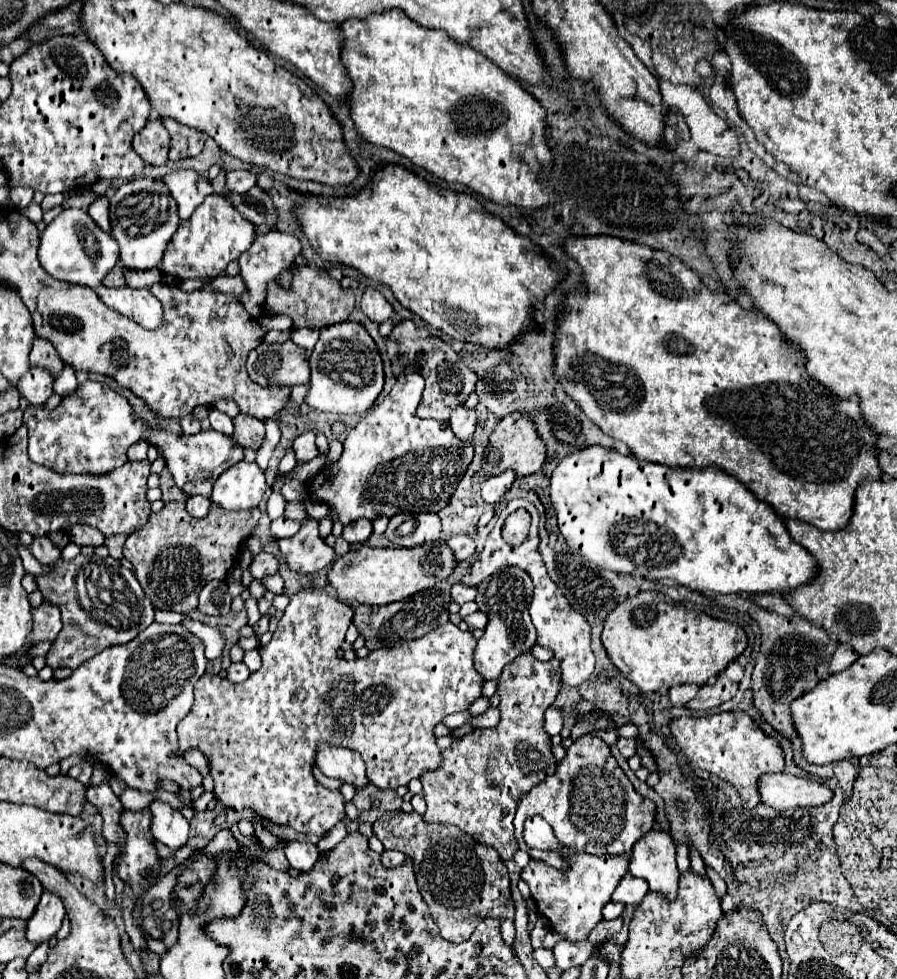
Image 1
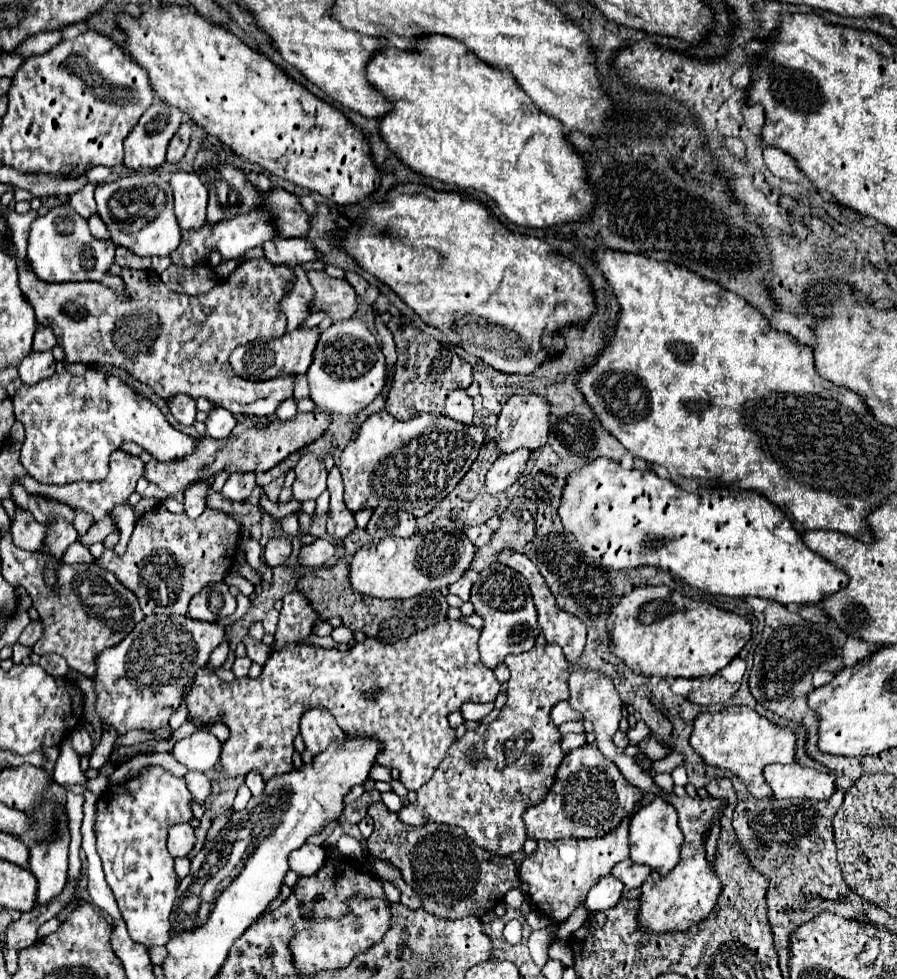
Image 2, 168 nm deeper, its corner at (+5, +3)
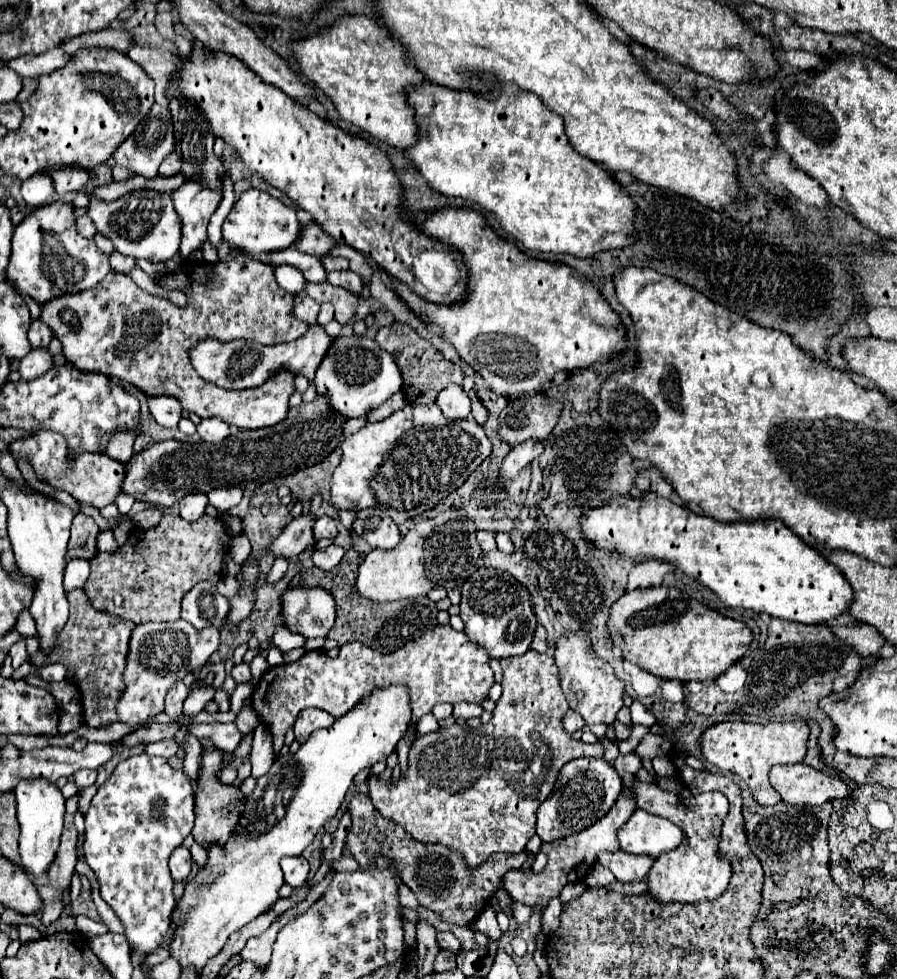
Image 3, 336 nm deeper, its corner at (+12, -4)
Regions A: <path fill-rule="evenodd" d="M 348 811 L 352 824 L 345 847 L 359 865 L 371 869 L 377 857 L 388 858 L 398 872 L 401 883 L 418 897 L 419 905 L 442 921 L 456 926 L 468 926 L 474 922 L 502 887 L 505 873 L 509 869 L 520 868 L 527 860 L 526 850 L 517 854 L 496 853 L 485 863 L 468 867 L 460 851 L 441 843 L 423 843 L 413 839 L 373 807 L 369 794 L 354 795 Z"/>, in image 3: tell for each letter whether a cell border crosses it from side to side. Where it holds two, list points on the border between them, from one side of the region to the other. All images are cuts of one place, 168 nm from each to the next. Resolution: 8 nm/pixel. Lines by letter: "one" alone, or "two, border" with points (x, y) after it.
A: one

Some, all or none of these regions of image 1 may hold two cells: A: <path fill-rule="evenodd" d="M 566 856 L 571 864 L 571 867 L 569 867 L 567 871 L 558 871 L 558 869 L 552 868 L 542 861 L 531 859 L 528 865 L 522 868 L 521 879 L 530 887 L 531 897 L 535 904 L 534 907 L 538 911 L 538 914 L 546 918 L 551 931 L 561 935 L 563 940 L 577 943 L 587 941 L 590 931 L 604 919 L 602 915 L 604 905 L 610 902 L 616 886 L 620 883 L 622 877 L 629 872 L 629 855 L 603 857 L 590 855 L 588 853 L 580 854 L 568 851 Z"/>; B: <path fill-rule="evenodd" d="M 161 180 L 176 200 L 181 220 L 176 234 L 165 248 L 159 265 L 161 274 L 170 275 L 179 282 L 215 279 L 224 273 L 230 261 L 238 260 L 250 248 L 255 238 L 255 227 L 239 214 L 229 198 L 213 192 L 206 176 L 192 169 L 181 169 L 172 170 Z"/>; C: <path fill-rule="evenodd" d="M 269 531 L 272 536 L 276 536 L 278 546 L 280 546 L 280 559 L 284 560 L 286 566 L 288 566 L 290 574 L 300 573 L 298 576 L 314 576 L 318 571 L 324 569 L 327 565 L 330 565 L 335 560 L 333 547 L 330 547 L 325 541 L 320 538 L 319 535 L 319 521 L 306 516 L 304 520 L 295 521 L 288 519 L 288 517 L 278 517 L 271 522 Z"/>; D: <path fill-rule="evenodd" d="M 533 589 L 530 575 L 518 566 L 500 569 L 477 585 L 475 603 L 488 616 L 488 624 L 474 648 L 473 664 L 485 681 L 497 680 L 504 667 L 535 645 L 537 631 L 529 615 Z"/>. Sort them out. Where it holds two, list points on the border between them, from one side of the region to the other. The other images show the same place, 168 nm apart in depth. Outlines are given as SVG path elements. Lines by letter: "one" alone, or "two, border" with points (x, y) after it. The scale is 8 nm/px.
A: one
B: two, border (213, 192), (189, 217), (181, 220)
C: two, border (301, 522), (300, 528), (293, 534), (278, 539)
D: one

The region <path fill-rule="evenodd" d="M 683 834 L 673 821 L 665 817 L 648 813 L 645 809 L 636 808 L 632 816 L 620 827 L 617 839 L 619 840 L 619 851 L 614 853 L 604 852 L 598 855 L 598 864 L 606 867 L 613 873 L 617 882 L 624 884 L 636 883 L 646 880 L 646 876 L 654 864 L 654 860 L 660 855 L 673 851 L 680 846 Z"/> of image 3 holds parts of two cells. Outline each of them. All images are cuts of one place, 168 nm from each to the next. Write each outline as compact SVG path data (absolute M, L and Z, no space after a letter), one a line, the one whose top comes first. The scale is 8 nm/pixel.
M639 808L617 834L620 850L625 854L644 855L655 860L679 847L682 838L680 827L673 821Z
M621 850L598 855L598 864L609 869L617 882L624 884L646 880L654 860L644 855L625 854Z

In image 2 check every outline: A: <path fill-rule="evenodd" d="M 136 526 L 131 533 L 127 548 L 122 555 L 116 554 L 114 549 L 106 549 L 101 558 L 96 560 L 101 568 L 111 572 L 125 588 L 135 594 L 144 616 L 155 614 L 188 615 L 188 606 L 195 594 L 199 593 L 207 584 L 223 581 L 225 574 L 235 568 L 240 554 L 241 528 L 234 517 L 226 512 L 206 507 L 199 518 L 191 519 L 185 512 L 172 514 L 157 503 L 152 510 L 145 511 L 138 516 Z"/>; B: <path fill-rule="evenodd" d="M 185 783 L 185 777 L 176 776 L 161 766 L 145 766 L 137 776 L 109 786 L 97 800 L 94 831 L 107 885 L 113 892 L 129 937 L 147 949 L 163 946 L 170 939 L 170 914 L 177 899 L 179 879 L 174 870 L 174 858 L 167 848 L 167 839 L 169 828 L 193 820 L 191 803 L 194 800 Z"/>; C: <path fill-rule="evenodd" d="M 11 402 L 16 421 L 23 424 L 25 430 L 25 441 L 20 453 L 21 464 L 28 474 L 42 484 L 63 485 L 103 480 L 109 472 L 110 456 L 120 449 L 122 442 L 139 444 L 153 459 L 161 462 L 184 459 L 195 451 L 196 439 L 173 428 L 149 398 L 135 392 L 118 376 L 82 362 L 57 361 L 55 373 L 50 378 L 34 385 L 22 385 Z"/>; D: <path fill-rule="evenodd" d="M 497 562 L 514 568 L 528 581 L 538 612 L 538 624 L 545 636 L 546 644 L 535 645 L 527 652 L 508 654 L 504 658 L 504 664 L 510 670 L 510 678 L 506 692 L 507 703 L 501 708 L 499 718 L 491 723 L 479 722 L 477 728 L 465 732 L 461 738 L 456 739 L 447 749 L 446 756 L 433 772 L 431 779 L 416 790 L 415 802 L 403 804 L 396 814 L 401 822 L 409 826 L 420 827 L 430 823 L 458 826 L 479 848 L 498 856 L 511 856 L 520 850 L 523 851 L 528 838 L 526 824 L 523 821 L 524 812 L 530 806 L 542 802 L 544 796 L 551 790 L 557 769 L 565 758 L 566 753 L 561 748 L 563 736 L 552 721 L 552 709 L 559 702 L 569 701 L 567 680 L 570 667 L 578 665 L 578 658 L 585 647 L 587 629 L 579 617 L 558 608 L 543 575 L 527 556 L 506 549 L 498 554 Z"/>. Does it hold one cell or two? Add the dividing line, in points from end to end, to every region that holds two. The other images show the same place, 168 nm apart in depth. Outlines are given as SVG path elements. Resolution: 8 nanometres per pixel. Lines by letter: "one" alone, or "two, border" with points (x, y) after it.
A: one
B: one
C: one
D: two, border (546, 643), (556, 643), (571, 665)

